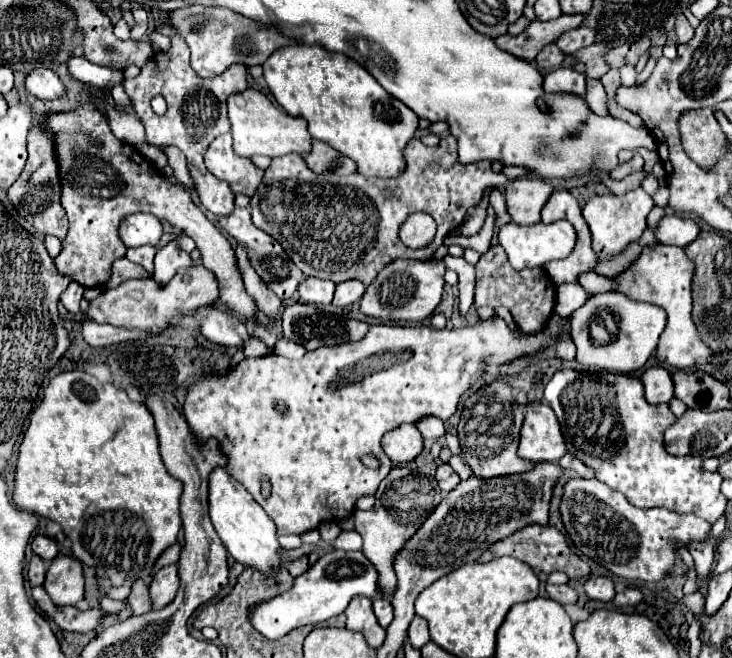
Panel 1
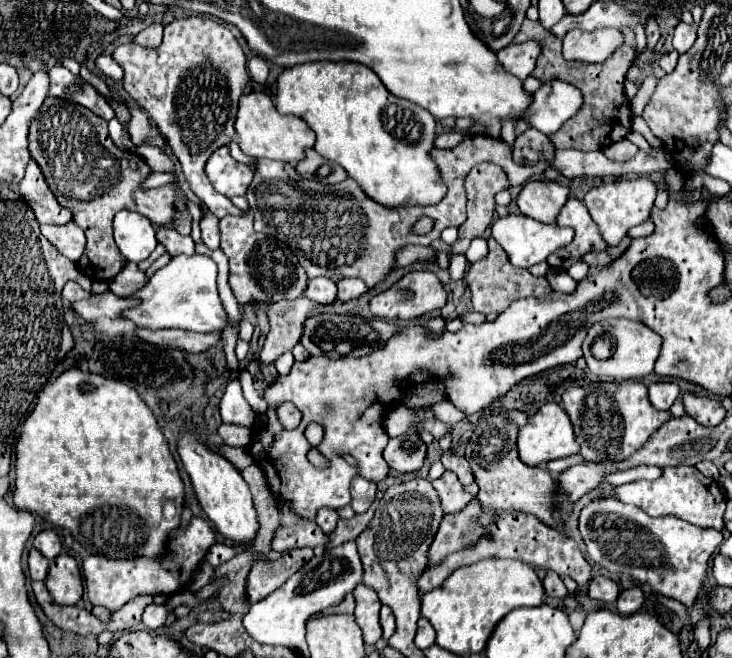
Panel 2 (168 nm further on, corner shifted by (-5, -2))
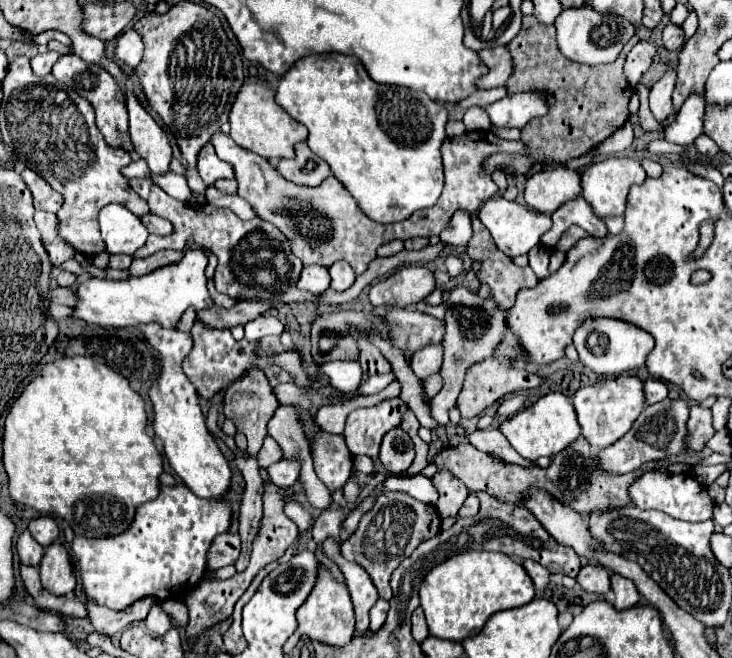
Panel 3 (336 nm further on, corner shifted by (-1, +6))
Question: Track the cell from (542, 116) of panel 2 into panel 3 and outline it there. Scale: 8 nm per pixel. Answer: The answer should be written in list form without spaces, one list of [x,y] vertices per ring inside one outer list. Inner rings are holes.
[[[537,91],[507,95],[485,107],[491,125],[495,127],[525,127],[529,119],[543,117],[549,113],[549,103],[545,103],[545,95],[537,95]]]

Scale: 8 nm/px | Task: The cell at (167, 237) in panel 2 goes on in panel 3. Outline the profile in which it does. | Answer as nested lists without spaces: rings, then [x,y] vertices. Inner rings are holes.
[[[147,213],[145,217],[141,217],[141,221],[147,225],[147,229],[153,233],[153,235],[171,235],[173,233],[173,225],[167,221],[167,219],[163,219],[163,217],[157,217],[157,215],[153,215],[153,213]]]

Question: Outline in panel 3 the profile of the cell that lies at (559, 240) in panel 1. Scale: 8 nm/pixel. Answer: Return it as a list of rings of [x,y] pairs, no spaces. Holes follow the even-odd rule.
[[[501,195],[485,201],[479,209],[479,219],[481,223],[489,229],[495,245],[507,255],[507,257],[517,257],[523,253],[529,253],[535,245],[539,245],[539,239],[543,233],[549,231],[551,227],[551,217],[537,213],[537,211],[527,211],[527,207],[515,203],[515,201],[507,201]]]

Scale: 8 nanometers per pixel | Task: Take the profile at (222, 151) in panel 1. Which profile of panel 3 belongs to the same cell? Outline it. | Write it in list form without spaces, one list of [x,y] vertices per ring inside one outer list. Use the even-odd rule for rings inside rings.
[[[207,143],[201,151],[199,151],[199,159],[197,159],[197,171],[201,175],[201,179],[207,185],[213,185],[219,179],[233,179],[233,167],[229,167],[229,163],[225,163],[223,159],[217,157],[217,153],[213,151],[213,145]]]

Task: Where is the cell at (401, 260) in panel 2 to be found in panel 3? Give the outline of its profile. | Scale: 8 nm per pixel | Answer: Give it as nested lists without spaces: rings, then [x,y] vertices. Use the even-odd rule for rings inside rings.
[[[393,239],[393,241],[389,241],[389,243],[383,243],[383,245],[377,249],[377,255],[379,255],[379,257],[389,257],[389,255],[399,253],[401,249],[403,249],[403,241]]]

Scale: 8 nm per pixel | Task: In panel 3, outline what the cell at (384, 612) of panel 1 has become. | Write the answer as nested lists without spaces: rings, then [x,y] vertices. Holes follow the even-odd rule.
[[[379,599],[373,605],[373,609],[371,609],[371,631],[377,631],[385,623],[387,611],[389,611],[389,601],[385,601],[385,599]]]

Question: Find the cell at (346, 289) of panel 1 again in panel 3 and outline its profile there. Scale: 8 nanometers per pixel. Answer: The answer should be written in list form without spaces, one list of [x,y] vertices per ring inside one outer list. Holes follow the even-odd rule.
[[[337,261],[329,267],[331,273],[331,289],[335,291],[345,291],[355,283],[355,271],[349,267],[349,263],[345,261]]]

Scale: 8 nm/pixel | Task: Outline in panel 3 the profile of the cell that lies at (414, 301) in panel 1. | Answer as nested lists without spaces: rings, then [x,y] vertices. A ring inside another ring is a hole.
[[[403,267],[369,291],[373,307],[407,307],[423,301],[435,289],[435,277],[427,267]]]

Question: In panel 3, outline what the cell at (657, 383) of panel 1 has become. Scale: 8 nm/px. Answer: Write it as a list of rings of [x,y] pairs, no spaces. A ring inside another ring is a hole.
[[[649,379],[649,381],[645,381],[645,389],[643,389],[643,391],[645,391],[647,403],[653,405],[653,403],[659,403],[659,401],[663,401],[663,399],[667,397],[669,387],[667,387],[667,383],[661,381],[661,379]]]

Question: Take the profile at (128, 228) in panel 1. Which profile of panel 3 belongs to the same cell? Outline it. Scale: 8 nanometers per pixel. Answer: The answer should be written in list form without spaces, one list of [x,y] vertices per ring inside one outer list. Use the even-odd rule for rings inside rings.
[[[117,203],[101,209],[99,227],[109,253],[133,255],[149,237],[149,231],[141,219]]]

